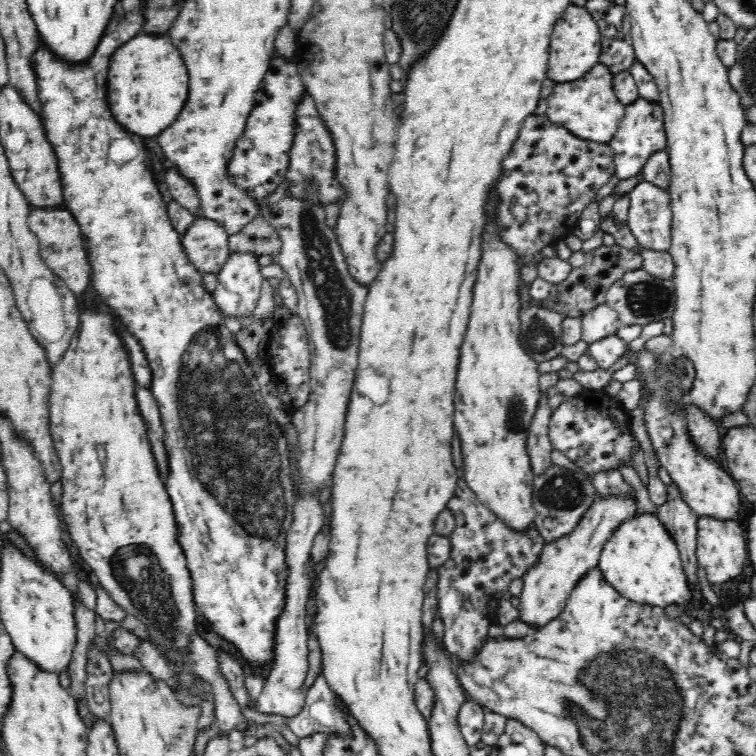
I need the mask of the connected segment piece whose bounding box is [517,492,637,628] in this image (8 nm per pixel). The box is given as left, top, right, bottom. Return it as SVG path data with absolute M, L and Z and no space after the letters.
M596 492L594 503L571 534L562 536L554 542L545 543L537 556L537 561L522 574L523 588L518 596L517 609L519 620L528 626L542 628L562 614L575 584L589 568L598 565L601 552L608 539L616 532L616 528L637 514L637 501L634 498L626 496L600 498L600 494Z

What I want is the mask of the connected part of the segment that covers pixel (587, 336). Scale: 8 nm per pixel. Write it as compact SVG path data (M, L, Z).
M608 302L590 309L582 318L582 340L588 344L616 335L622 326L616 309Z

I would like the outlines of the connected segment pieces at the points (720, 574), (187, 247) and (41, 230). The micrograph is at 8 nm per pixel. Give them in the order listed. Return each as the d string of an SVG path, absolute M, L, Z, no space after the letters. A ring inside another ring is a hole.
M699 516L696 533L697 565L704 568L706 580L711 584L728 582L742 573L748 556L746 531L735 520L719 520L714 516Z
M198 216L181 234L181 243L191 263L201 272L218 272L228 250L229 234L218 223Z
M64 203L36 205L29 210L27 225L30 232L33 232L39 240L39 253L48 268L51 268L76 296L80 296L90 284L91 266L88 264L88 251L80 225L72 215L72 211Z

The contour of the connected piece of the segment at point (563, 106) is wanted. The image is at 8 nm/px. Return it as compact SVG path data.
M598 64L596 68L592 68L592 72L588 72L588 76L572 82L572 84L558 84L552 92L552 96L548 98L548 118L558 124L558 126L566 128L574 136L582 140L590 140L596 143L608 143L614 138L616 130L624 116L625 106L618 102L615 90L612 88L614 84L613 74L602 64Z

